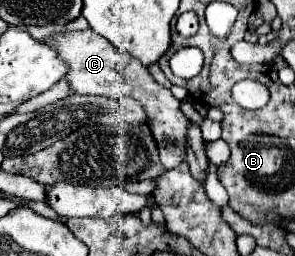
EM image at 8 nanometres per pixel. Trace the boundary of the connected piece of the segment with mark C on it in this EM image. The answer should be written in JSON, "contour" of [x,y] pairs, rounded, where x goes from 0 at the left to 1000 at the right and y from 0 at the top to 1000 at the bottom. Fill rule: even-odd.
{"contour":[[[312,113],[292,121],[217,121],[163,145],[149,160],[163,184],[176,184],[197,223],[231,254],[231,285],[217,309],[237,332],[237,363],[264,371],[353,371],[353,379],[386,379],[400,387],[400,363],[427,379],[488,379],[488,434],[508,465],[508,504],[522,520],[522,543],[542,582],[549,645],[563,660],[590,660],[624,629],[631,605],[631,488],[637,465],[610,434],[610,395],[576,363],[576,348],[549,340],[515,309],[495,262],[481,262],[475,238],[454,238],[434,207],[393,207],[393,191],[332,129]]]}

